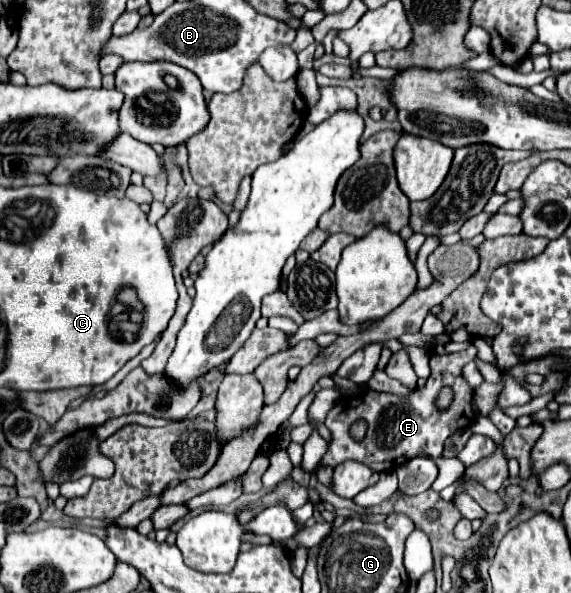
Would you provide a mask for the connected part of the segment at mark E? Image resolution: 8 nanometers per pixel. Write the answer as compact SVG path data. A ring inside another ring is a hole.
M448 342L446 346L436 346L432 352L440 352L440 356L434 356L434 358L440 358L440 362L430 364L432 374L426 386L416 388L410 396L396 396L396 394L368 390L354 398L340 398L326 416L326 428L332 434L332 444L328 446L320 464L334 468L340 462L356 460L370 466L374 472L392 472L396 470L396 466L402 466L404 462L420 454L440 458L446 438L454 430L470 426L474 422L472 388L464 380L462 368L474 360L476 348L472 342L466 342L466 344ZM444 386L452 388L454 398L446 410L438 410L434 402L438 398L438 392ZM358 420L364 420L368 424L364 440L354 440L350 436L350 426Z

